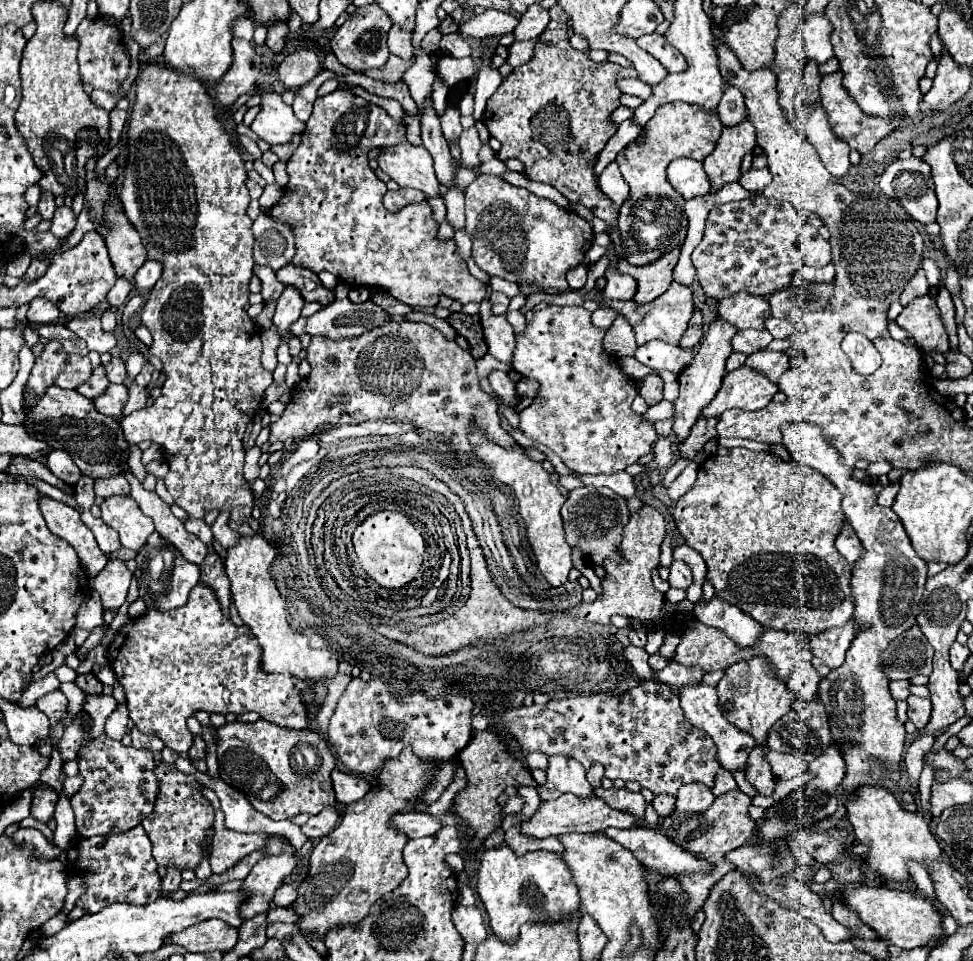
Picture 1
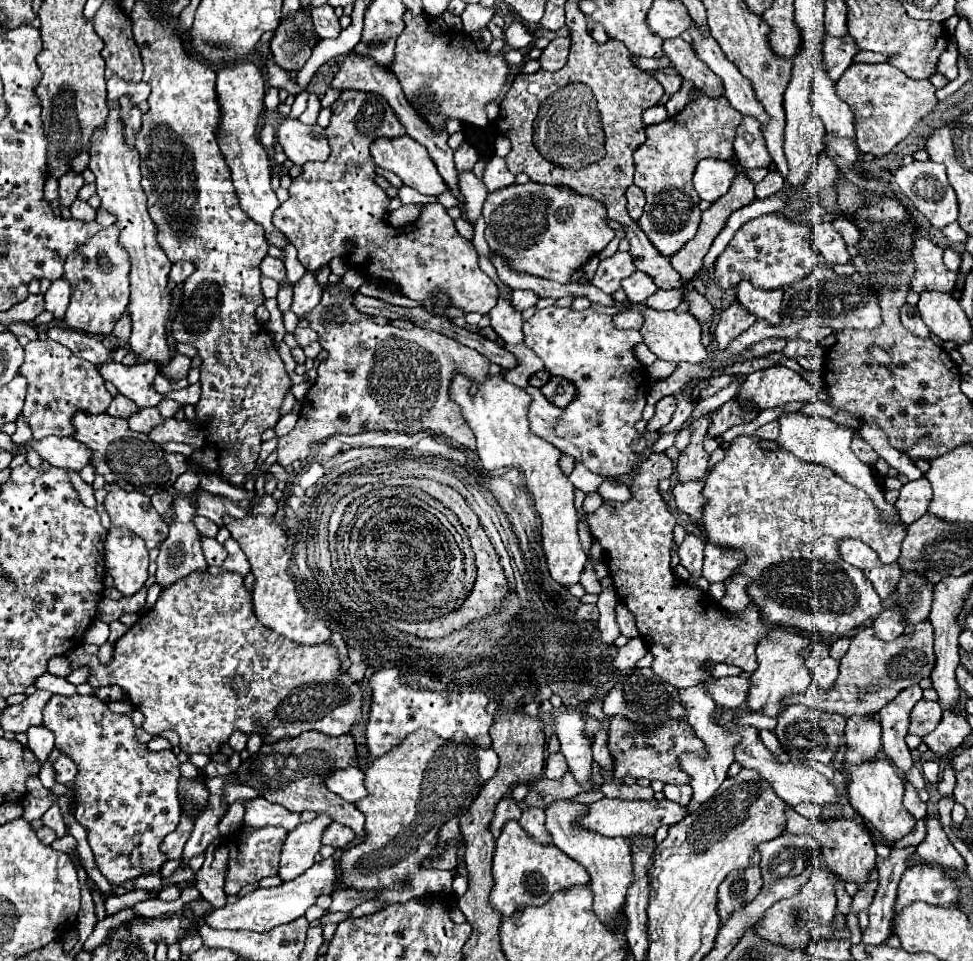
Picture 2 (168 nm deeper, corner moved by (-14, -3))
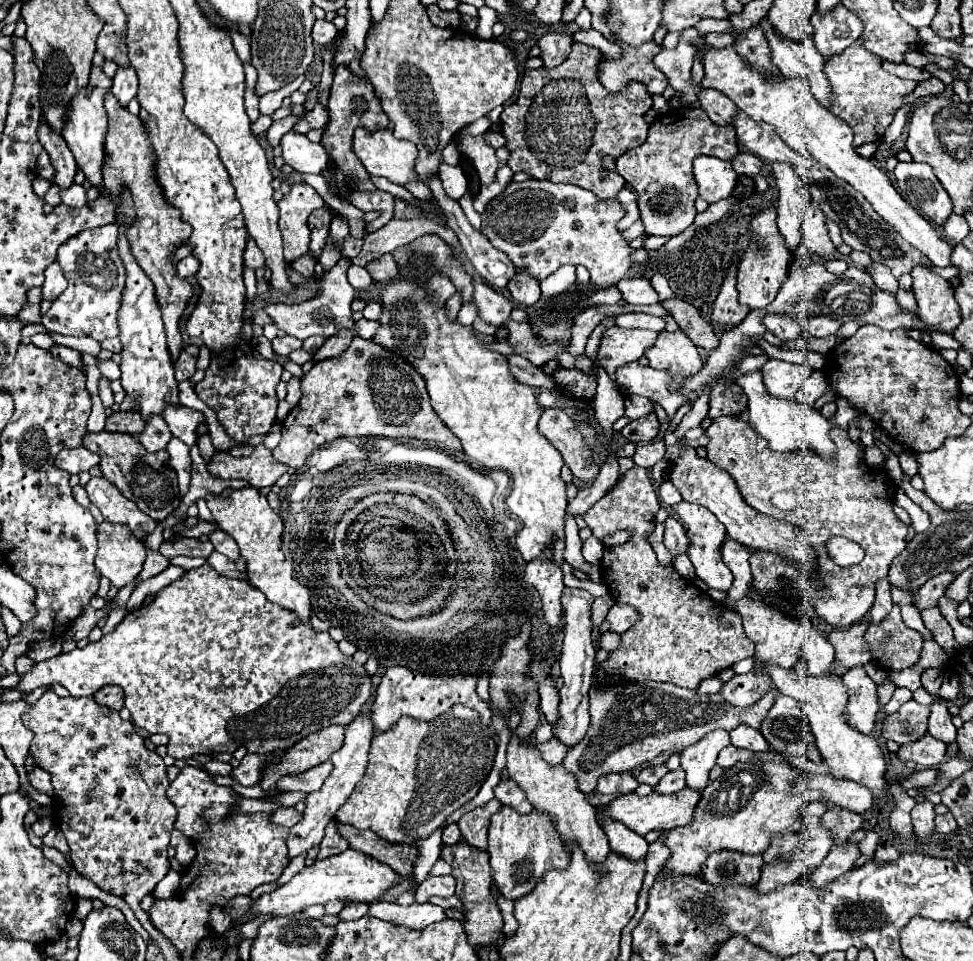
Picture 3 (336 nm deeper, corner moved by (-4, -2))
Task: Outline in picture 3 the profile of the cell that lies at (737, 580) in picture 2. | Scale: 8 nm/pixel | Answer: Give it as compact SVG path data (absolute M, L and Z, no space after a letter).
M681 500L679 504L671 506L671 510L679 516L679 520L683 522L683 526L687 526L687 536L691 540L691 546L689 546L689 558L695 566L695 572L701 580L705 580L705 584L713 590L719 590L719 592L729 592L729 588L733 586L733 574L729 574L727 566L721 562L721 554L719 554L719 548L725 540L725 526L717 520L717 516L713 516L707 508L703 506L697 506L697 504L691 504L691 502L685 502Z

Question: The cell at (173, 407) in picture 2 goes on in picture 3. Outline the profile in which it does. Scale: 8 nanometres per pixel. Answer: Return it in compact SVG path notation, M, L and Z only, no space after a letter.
M165 406L165 410L161 412L161 416L165 418L165 422L171 428L171 434L179 440L183 440L187 446L193 446L197 442L197 434L195 428L197 424L203 420L203 414L187 408L187 406Z

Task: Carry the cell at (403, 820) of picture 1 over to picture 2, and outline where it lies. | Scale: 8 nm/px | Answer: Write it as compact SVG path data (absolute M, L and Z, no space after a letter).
M451 819L443 825L443 831L439 835L439 843L447 843L451 839L459 839L461 837L461 831L459 831L459 821L457 819Z

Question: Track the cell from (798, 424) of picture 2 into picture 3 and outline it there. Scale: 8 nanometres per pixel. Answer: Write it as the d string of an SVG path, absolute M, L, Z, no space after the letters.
M751 372L747 376L737 376L737 384L743 388L747 394L747 410L749 410L749 424L753 430L763 436L769 444L771 450L775 452L797 452L801 448L817 452L823 460L833 460L835 458L835 442L829 438L831 422L821 416L819 410L815 410L809 404L799 404L797 400L777 400L771 396L761 380L761 372Z

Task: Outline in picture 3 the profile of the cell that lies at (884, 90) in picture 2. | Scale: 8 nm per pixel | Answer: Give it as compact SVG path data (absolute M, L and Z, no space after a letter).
M853 42L853 46L845 48L841 54L829 58L825 64L825 74L831 82L831 112L851 126L855 134L855 148L867 142L881 142L895 112L903 106L905 96L917 86L913 80L901 80L885 72L881 68L881 58L865 50L861 42Z

